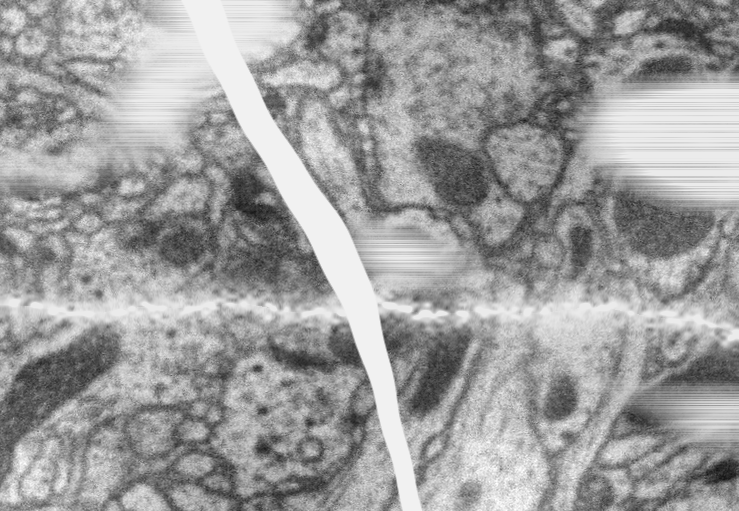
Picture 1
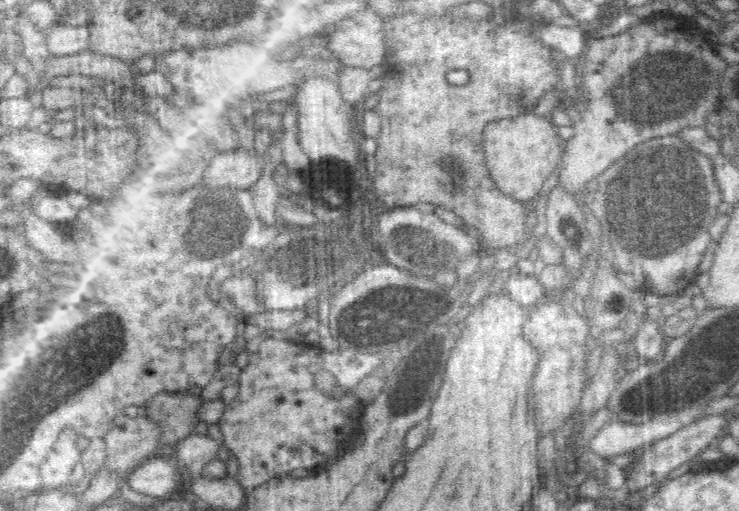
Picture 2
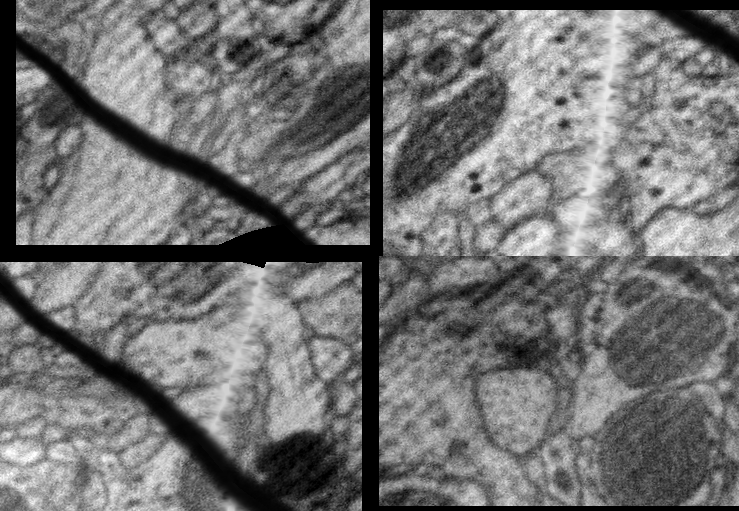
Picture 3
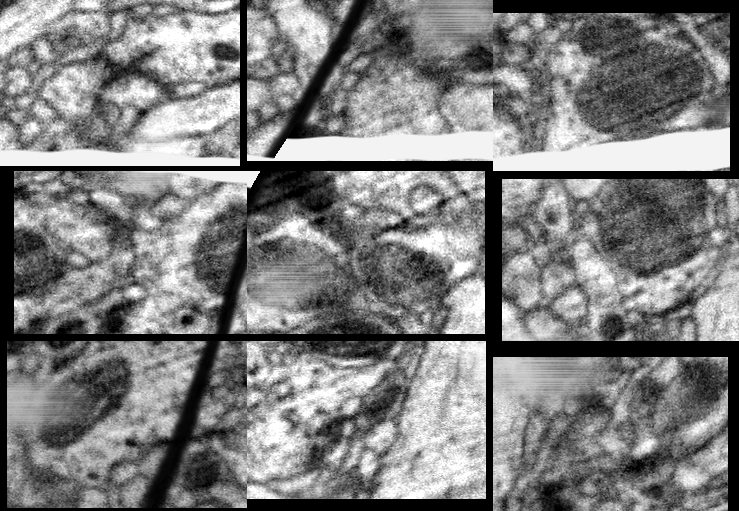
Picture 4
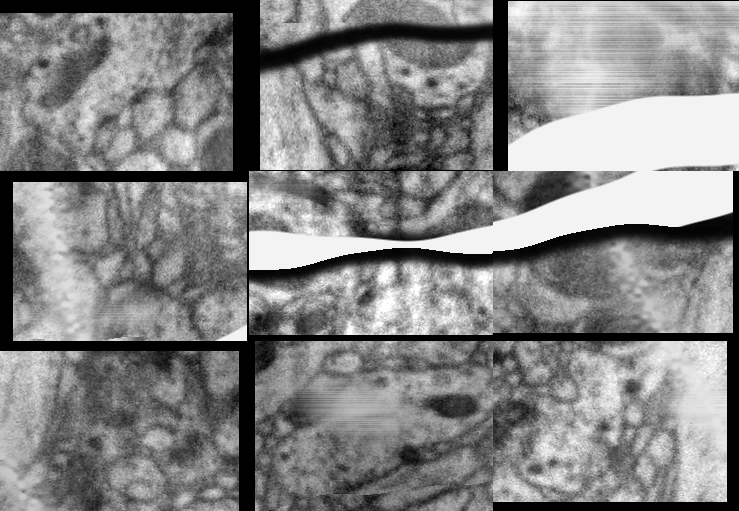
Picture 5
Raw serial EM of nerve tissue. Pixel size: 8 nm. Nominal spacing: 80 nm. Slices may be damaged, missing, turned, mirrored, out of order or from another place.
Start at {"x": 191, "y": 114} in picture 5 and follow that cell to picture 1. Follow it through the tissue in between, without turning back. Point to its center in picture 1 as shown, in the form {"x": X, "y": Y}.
{"x": 153, "y": 431}

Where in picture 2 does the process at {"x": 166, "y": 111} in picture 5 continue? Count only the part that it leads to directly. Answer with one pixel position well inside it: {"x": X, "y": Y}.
{"x": 131, "y": 440}

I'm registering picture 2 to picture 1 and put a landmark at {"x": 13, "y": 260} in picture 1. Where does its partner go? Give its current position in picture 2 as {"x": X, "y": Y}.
{"x": 34, "y": 263}

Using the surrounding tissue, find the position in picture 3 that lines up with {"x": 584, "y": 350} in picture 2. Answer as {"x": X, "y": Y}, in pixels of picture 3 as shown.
{"x": 211, "y": 102}

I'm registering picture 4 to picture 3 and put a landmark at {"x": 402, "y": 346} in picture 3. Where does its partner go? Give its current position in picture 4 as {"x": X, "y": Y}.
{"x": 376, "y": 66}

